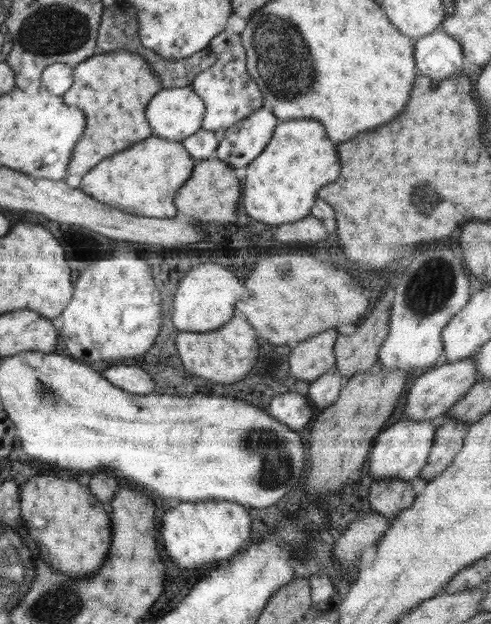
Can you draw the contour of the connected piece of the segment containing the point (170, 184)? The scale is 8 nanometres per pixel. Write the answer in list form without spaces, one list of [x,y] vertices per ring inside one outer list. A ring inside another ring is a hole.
[[[150,136],[133,143],[128,150],[116,153],[94,166],[80,181],[78,189],[88,196],[104,202],[112,208],[118,208],[128,214],[154,218],[172,218],[176,216],[174,194],[190,178],[196,160],[182,146],[181,142],[164,140]]]

